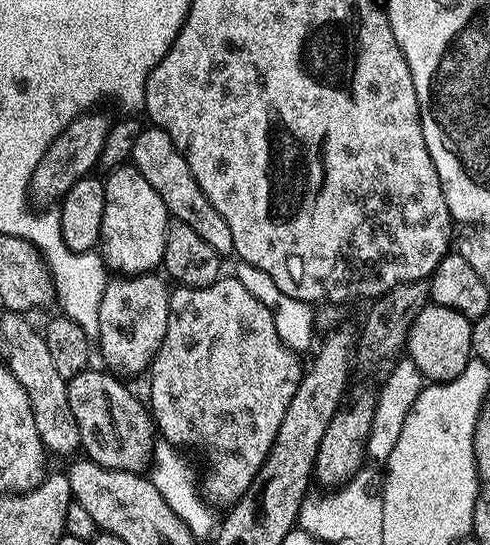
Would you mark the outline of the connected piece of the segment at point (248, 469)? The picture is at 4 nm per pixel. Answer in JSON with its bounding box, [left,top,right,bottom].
[148,275,305,507]

